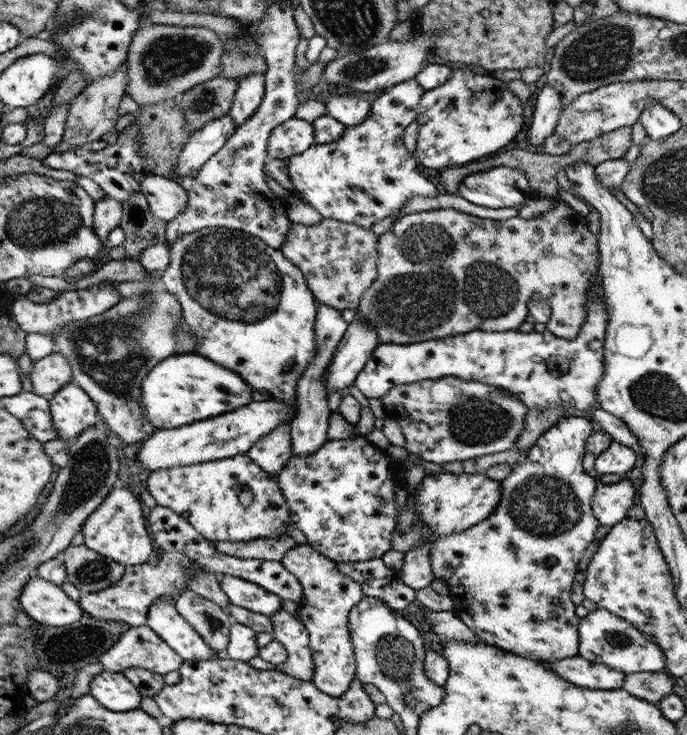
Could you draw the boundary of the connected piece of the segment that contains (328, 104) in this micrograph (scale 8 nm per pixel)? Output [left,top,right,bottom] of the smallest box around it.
[324,92,370,127]

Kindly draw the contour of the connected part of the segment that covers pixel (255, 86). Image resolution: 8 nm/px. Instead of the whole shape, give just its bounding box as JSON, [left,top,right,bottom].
[228,74,264,126]

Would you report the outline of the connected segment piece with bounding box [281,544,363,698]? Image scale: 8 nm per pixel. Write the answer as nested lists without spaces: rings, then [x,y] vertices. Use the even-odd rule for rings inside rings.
[[[307,544],[293,546],[283,555],[281,564],[301,585],[304,601],[298,604],[296,620],[303,625],[311,651],[311,682],[317,690],[337,698],[356,678],[353,647],[348,630],[348,615],[362,599],[363,589],[347,575],[341,574],[337,563],[325,558]]]

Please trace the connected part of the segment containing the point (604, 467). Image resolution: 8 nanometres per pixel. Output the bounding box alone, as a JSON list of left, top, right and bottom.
[593,441,637,475]

